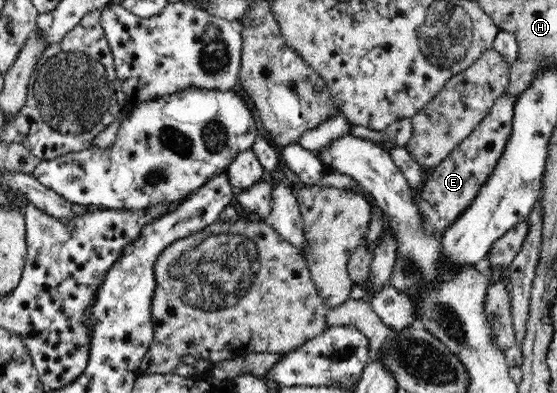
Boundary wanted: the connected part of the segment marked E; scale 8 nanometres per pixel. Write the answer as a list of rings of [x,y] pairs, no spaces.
[[[504,95],[495,100],[495,105],[487,116],[462,140],[436,167],[429,178],[425,178],[423,188],[417,191],[417,205],[423,213],[423,223],[429,231],[435,229],[441,235],[444,230],[474,201],[479,188],[491,176],[501,158],[511,132],[515,114],[515,96]]]

